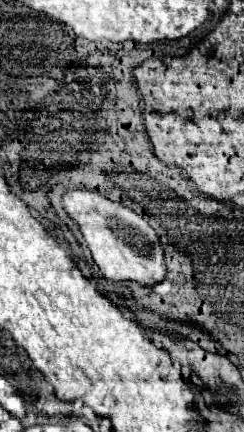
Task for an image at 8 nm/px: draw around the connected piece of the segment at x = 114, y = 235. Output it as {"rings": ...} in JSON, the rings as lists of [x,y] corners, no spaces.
{"rings":[[[82,189],[66,193],[62,197],[62,203],[68,215],[80,225],[80,231],[92,251],[92,257],[104,277],[114,281],[132,279],[144,285],[160,283],[164,279],[164,273],[166,273],[164,251],[160,247],[156,231],[132,209],[120,203],[112,203],[100,193],[90,193]]]}

